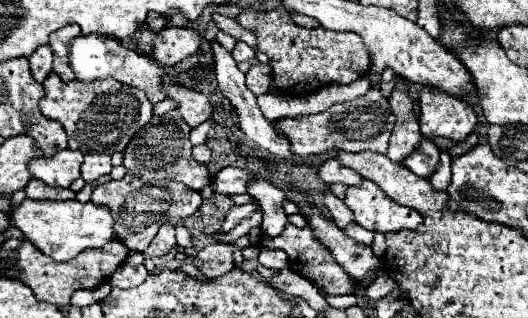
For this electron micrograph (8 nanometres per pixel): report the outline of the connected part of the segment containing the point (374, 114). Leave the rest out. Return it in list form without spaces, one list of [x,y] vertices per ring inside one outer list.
[[[372,83],[370,91],[358,99],[336,103],[322,113],[316,115],[300,115],[300,117],[284,117],[274,121],[274,127],[290,141],[290,149],[298,157],[320,155],[320,153],[336,153],[336,151],[376,151],[386,153],[388,139],[392,133],[396,117],[390,111],[390,103],[380,93],[380,83]]]

